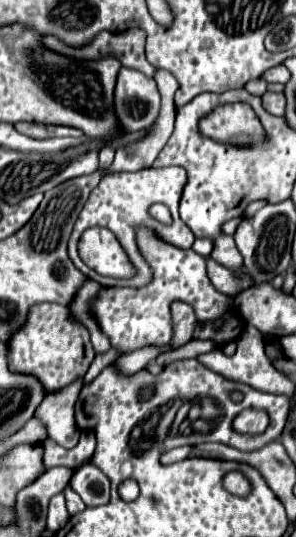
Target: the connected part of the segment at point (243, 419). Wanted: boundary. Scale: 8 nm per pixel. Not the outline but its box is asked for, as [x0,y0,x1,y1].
[235,409,269,433]

